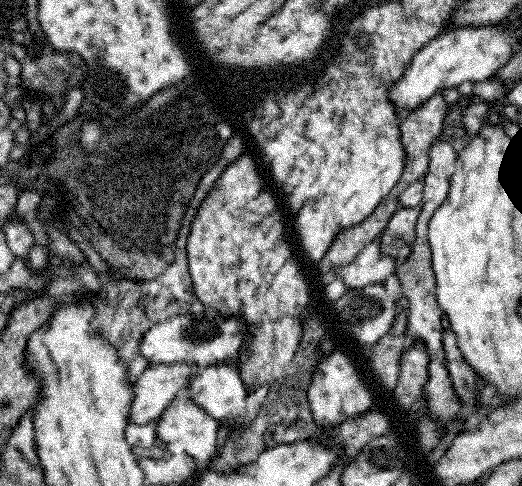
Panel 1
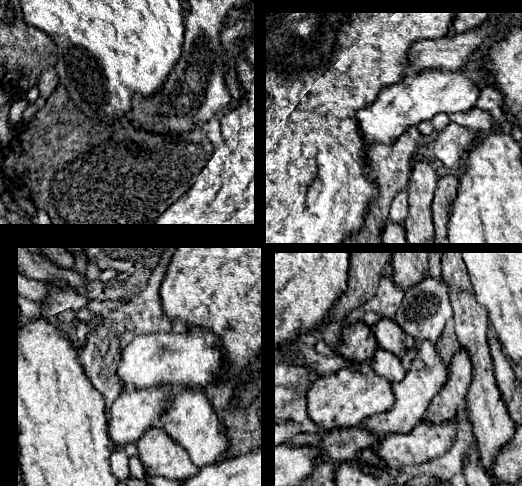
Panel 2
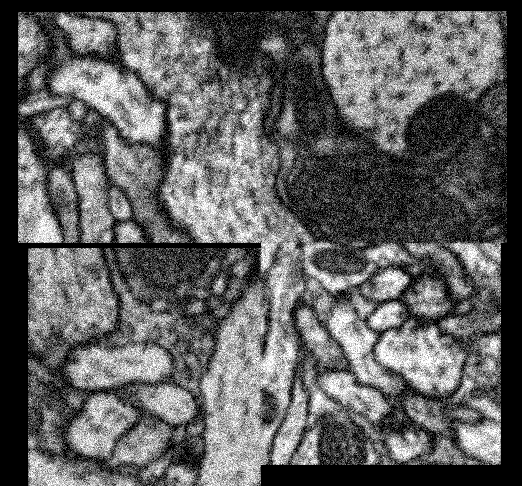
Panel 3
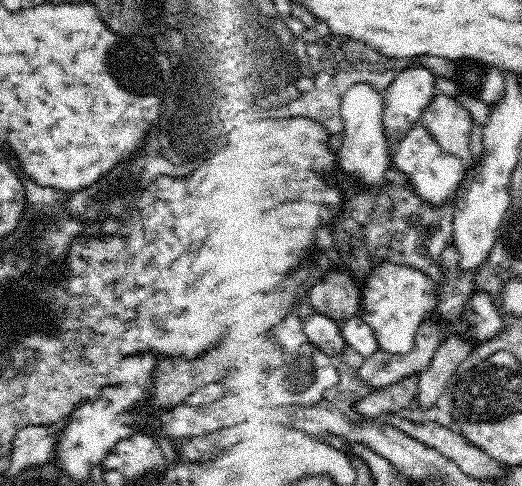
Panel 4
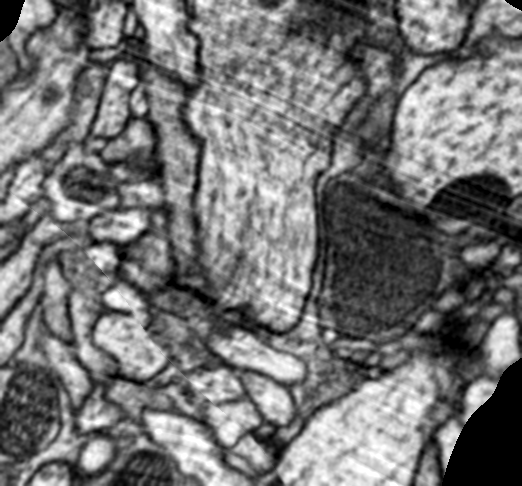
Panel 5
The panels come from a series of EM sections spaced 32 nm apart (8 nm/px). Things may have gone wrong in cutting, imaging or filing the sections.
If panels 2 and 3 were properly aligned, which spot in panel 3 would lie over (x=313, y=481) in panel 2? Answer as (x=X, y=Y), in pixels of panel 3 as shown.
(x=450, y=453)

